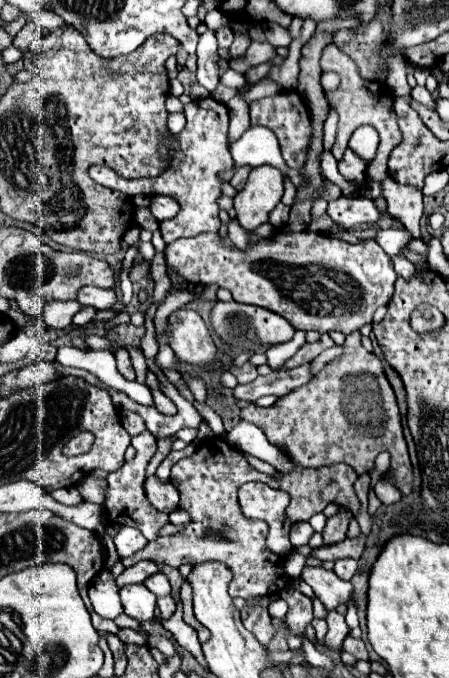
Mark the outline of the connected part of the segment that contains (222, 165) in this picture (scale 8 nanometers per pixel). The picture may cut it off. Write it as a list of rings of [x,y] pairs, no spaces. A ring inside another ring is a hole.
[[[204,98],[204,100],[186,104],[184,114],[188,118],[186,128],[176,136],[172,134],[162,136],[160,158],[168,160],[168,168],[160,176],[126,180],[114,174],[114,170],[90,170],[90,178],[96,184],[124,192],[128,196],[138,196],[138,194],[172,196],[180,204],[180,212],[174,218],[160,222],[159,228],[166,244],[176,238],[190,238],[204,232],[216,232],[220,228],[218,198],[222,196],[222,184],[224,184],[220,174],[236,168],[226,142],[226,132],[230,122],[226,104],[220,104],[214,98]],[[170,138],[174,138],[176,142],[174,152],[170,146]]]

